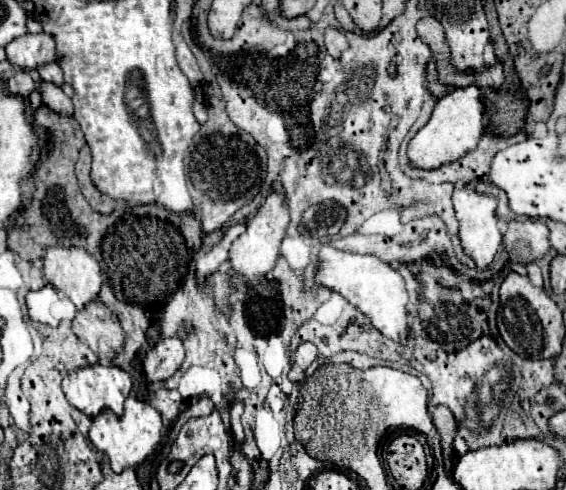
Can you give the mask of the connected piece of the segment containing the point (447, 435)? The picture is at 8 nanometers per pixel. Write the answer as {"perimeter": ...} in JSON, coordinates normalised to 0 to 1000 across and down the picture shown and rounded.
{"perimeter":[[[769,829],[765,841],[765,865],[772,873],[772,882],[779,886],[779,898],[800,898],[804,882],[807,882],[807,857],[800,849],[800,841],[790,829]]]}

